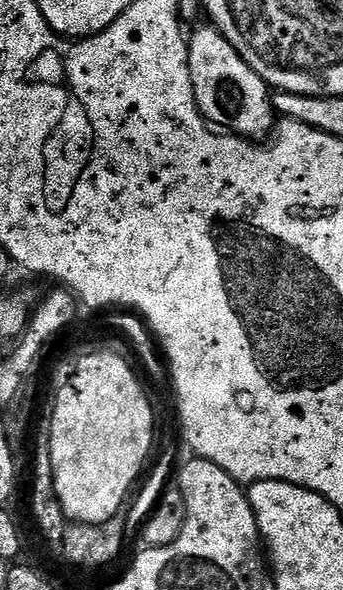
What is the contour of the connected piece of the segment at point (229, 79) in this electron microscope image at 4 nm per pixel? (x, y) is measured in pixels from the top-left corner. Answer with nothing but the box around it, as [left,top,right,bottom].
[187,25,277,141]

